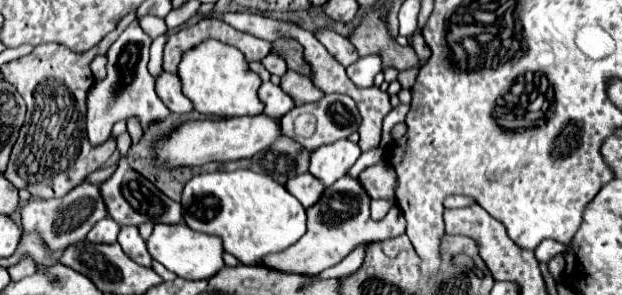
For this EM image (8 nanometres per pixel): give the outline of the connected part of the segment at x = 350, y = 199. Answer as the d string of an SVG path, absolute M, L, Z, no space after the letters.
M344 176L336 184L326 188L326 194L306 210L308 214L308 232L288 250L274 256L266 256L266 266L280 268L284 272L302 272L302 274L320 274L322 270L338 264L354 246L370 240L386 240L400 236L402 230L390 230L390 226L376 224L370 218L370 196L364 190L362 182L352 176Z

